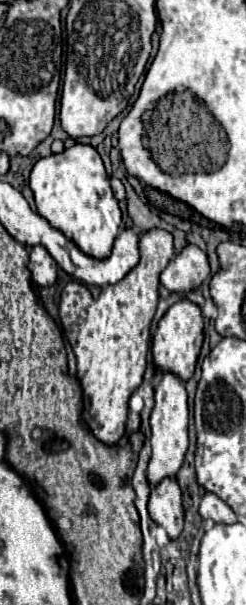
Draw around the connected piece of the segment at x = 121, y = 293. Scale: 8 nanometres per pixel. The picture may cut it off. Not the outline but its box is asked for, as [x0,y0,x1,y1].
[59,229,173,445]

